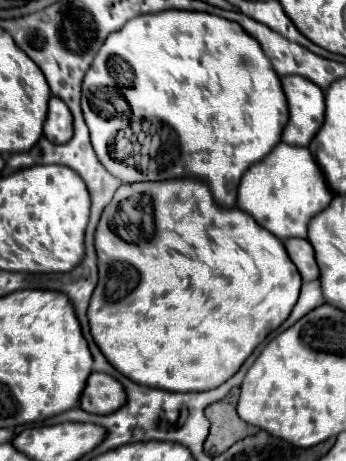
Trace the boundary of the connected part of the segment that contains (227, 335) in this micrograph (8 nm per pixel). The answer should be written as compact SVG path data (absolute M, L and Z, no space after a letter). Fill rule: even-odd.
M179 178L179 180L171 180L171 182L121 184L121 188L117 190L117 194L113 198L113 204L115 206L107 206L107 210L103 212L97 232L95 232L95 248L97 248L97 256L99 256L99 284L95 288L95 294L91 298L89 310L87 310L91 336L93 336L95 344L99 346L99 350L103 352L103 356L115 370L119 370L123 376L127 376L133 382L139 382L143 386L155 386L159 390L171 390L171 392L191 392L191 390L203 392L203 390L221 386L241 368L241 364L249 358L249 354L275 328L279 328L287 320L293 306L297 304L303 280L301 280L299 270L291 262L291 258L287 258L287 250L285 250L283 242L279 238L275 238L269 230L263 230L247 212L243 212L239 208L221 208L213 200L211 190L207 190L207 184L199 182L195 178ZM135 196L151 196L151 200L153 200L153 210L149 210L149 214L153 214L153 236L141 240L139 244L129 244L111 232L109 222L111 222L113 214L119 210L119 204L123 200L131 200Z

